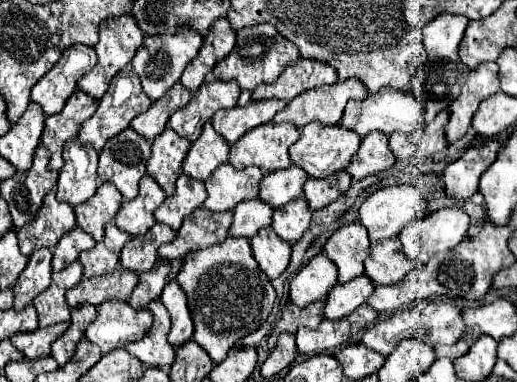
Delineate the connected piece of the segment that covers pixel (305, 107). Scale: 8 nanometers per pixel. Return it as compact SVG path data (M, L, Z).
M359 79L337 81L333 87L317 87L297 95L291 105L287 105L279 115L273 117L275 123L293 123L295 127L305 127L311 121L323 125L337 125L345 105L351 99L367 99L367 89Z

